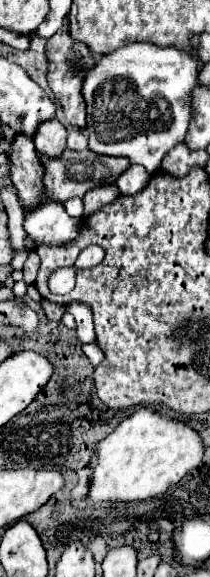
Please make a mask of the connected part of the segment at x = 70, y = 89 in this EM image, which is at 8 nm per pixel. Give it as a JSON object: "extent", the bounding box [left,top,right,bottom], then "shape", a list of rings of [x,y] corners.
{"extent":[46,20,96,128],"shape":[[[64,20],[62,28],[46,42],[46,56],[48,56],[48,84],[64,108],[66,122],[70,122],[78,128],[84,128],[86,126],[86,102],[82,96],[82,84],[84,84],[84,78],[90,72],[90,68],[94,68],[94,64],[96,64],[94,54],[90,52],[90,48],[86,44],[76,42],[70,36],[68,20]]]}

